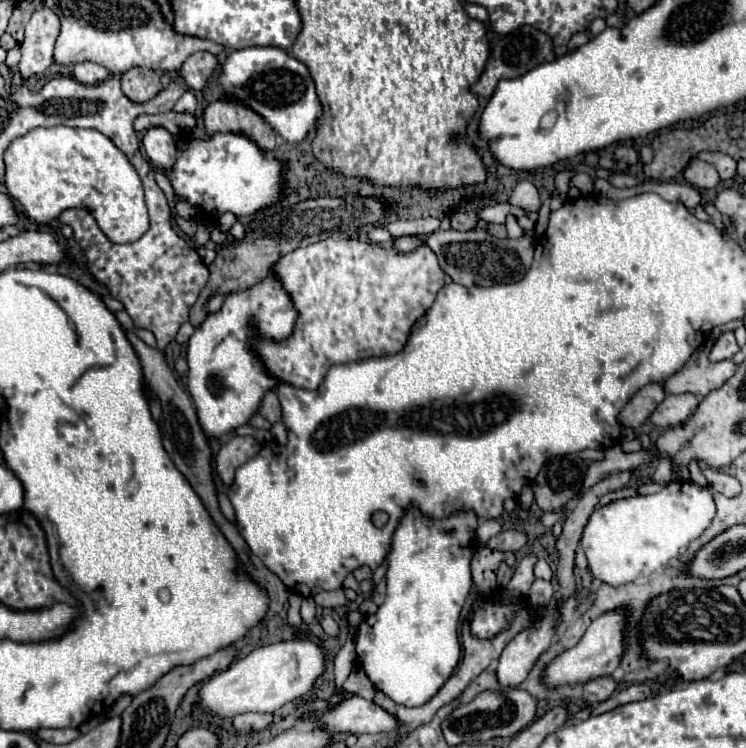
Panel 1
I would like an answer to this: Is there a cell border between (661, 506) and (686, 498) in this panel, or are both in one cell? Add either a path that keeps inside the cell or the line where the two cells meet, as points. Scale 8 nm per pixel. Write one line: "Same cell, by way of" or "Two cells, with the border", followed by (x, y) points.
Same cell, by way of (676, 499)

